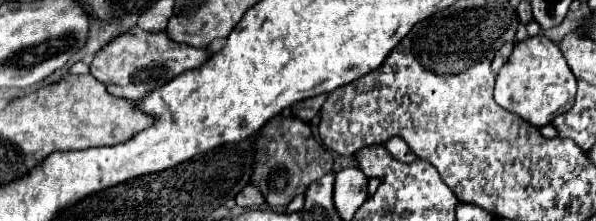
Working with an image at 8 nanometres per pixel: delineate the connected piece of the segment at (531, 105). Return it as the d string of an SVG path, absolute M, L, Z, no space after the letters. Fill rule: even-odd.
M533 36L523 42L517 42L507 64L497 74L495 84L495 102L525 118L533 126L545 126L551 124L551 120L563 112L567 112L573 106L575 100L575 76L561 52L561 48L545 38L545 36Z

